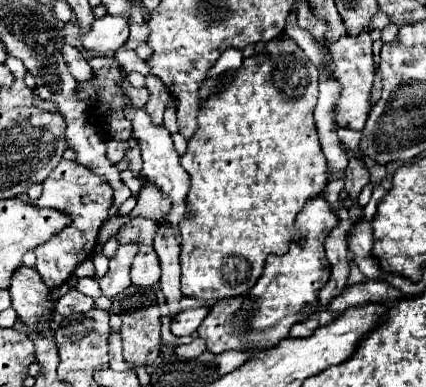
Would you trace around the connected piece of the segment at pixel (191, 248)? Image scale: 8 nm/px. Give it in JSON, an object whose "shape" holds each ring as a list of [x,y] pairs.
{"shape":[[[279,35],[267,43],[265,55],[243,59],[241,69],[229,71],[225,89],[205,101],[197,119],[199,129],[181,157],[181,165],[191,177],[189,219],[181,223],[181,293],[185,297],[221,301],[247,295],[257,283],[267,255],[285,255],[289,245],[299,241],[295,217],[329,183],[313,121],[317,81],[319,73],[299,45],[287,35]]]}

